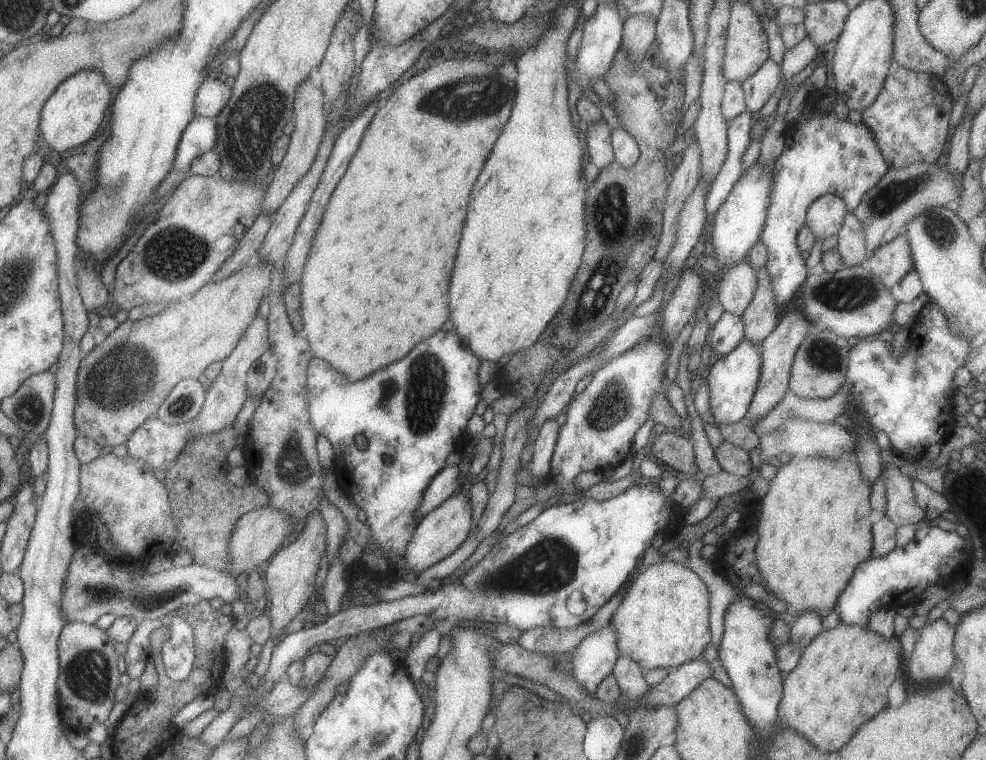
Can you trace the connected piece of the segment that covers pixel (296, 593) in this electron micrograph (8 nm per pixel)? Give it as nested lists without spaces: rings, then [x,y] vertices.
[[[318,509],[310,514],[306,520],[306,528],[301,531],[300,539],[281,548],[270,560],[266,572],[263,573],[267,586],[269,605],[266,613],[272,622],[272,638],[280,641],[287,636],[288,624],[307,608],[316,594],[316,577],[320,570],[320,562],[325,556],[327,548],[327,527],[320,518]]]

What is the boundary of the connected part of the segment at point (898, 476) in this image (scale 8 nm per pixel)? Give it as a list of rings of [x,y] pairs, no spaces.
[[[897,466],[882,470],[886,488],[886,517],[898,528],[925,520],[925,510],[916,502],[913,481],[902,474]]]

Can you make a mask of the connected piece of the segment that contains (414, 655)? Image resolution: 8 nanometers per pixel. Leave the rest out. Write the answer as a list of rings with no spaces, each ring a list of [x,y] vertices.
[[[434,626],[422,635],[418,643],[410,646],[411,650],[404,661],[411,680],[418,686],[424,683],[422,675],[431,668],[432,660],[438,655],[440,642],[445,638]]]

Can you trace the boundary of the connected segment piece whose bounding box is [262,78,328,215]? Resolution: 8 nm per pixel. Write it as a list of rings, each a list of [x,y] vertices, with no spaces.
[[[310,78],[302,80],[302,84],[298,84],[296,98],[294,98],[294,130],[290,134],[290,143],[286,155],[282,158],[280,165],[276,166],[269,179],[262,212],[268,212],[270,215],[276,212],[282,206],[282,202],[288,198],[292,188],[300,182],[302,176],[306,176],[306,172],[314,164],[318,148],[320,148],[327,128],[328,117],[324,111],[326,102],[326,94],[324,94],[322,86],[316,87]]]

